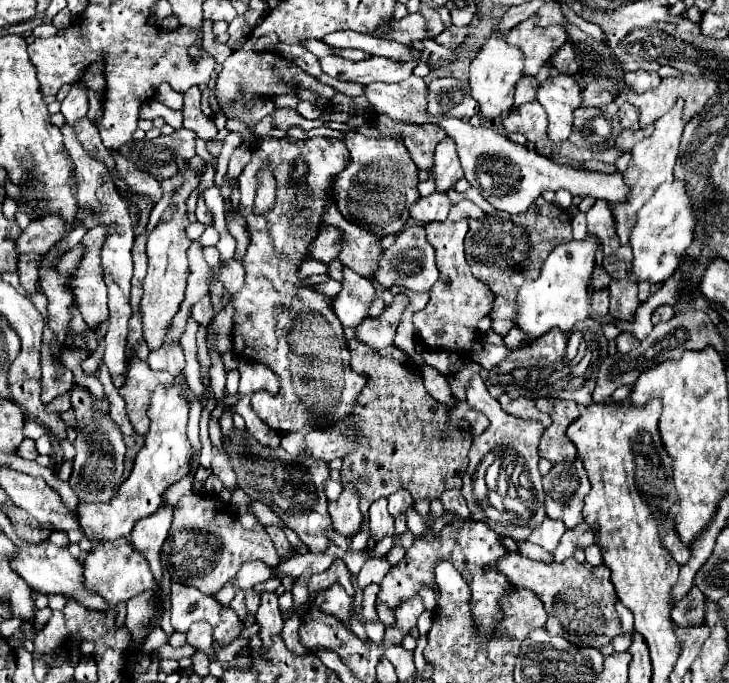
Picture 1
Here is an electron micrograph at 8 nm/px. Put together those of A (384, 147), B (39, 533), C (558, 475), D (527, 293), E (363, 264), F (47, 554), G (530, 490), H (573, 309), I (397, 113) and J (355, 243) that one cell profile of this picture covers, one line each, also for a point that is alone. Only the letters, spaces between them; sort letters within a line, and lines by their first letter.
A
B
C
D H
E J
F
G
I

